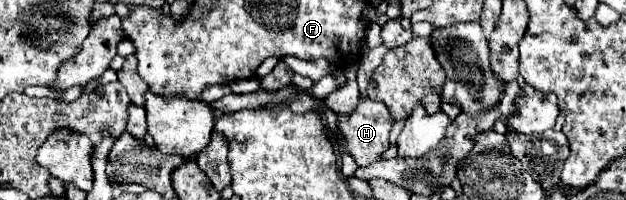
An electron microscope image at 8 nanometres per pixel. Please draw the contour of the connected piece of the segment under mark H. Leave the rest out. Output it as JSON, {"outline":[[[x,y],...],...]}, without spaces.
{"outline":[[[362,98],[350,114],[338,116],[338,136],[358,166],[370,166],[388,150],[392,116],[382,102]]]}

